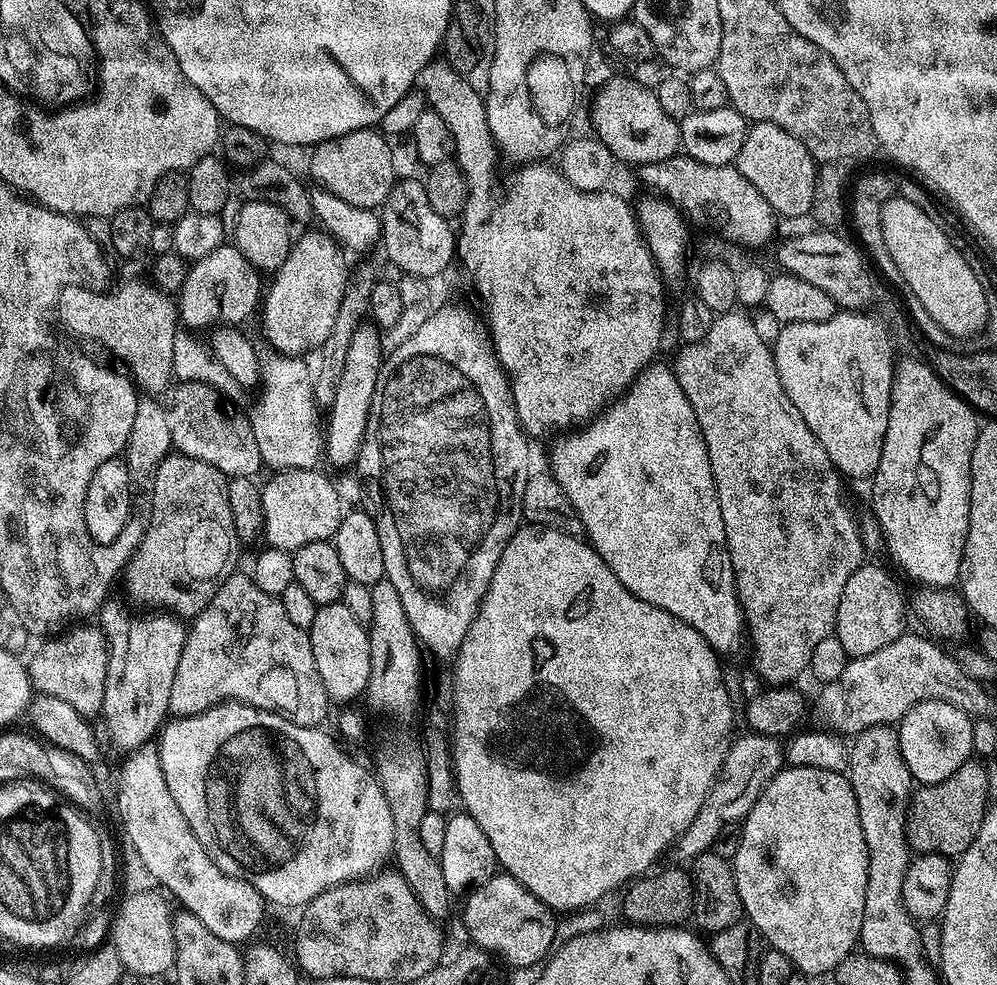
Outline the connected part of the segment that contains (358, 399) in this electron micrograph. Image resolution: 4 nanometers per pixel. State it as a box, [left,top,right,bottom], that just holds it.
[323,326,382,468]

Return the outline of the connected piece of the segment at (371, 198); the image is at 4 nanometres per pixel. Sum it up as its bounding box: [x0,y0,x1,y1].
[311,128,398,209]

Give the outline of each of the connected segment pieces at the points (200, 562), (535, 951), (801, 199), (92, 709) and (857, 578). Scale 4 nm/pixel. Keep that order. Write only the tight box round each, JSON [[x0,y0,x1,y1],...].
[[126,454,242,618],[464,874,558,969],[734,122,818,217],[26,631,108,718],[834,562,905,657]]

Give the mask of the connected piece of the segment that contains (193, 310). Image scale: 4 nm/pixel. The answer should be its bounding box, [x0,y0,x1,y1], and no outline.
[178,242,262,329]

